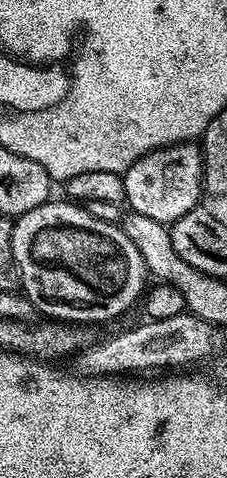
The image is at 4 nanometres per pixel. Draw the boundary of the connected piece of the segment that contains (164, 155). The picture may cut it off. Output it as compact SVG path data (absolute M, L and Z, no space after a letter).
M193 141L149 150L143 158L136 160L136 164L126 169L125 205L140 216L152 216L152 220L172 224L199 205L204 194L202 167L202 151Z

